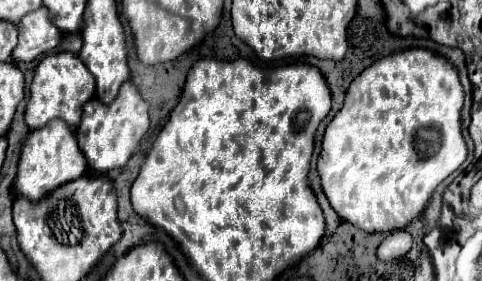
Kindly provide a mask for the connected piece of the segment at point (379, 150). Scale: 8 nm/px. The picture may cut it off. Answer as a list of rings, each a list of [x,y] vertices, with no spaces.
[[[408,48],[396,54],[390,54],[388,58],[382,58],[380,62],[372,64],[368,70],[364,70],[360,76],[356,76],[352,80],[352,84],[346,90],[346,98],[344,98],[344,106],[340,108],[340,112],[332,118],[332,122],[328,124],[324,138],[322,138],[322,152],[318,158],[318,174],[320,174],[320,182],[322,182],[322,190],[330,202],[330,206],[336,210],[336,214],[354,224],[356,228],[360,228],[362,232],[392,232],[396,228],[406,228],[416,216],[420,216],[420,212],[426,208],[434,188],[448,178],[464,160],[466,160],[466,142],[462,138],[462,122],[460,122],[460,110],[462,110],[462,102],[464,102],[464,94],[462,94],[462,86],[460,86],[460,78],[456,68],[444,58],[438,56],[426,48]]]

